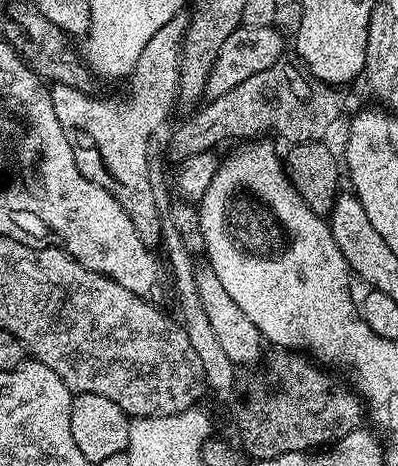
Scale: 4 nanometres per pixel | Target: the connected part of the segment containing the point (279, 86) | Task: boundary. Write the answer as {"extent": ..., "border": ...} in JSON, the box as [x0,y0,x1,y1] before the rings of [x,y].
{"extent":[167,52,343,164],"border":[[[286,52],[266,70],[261,70],[258,74],[253,74],[247,78],[246,81],[239,82],[227,94],[219,95],[212,100],[206,101],[205,103],[207,104],[201,110],[197,111],[183,125],[172,132],[167,152],[173,160],[172,163],[178,164],[194,154],[214,151],[219,142],[231,138],[245,140],[268,133],[265,132],[267,130],[279,134],[289,140],[288,143],[291,144],[321,140],[324,137],[323,134],[338,120],[343,110],[343,96],[340,92],[342,91],[338,87],[315,78],[296,53]]]}

